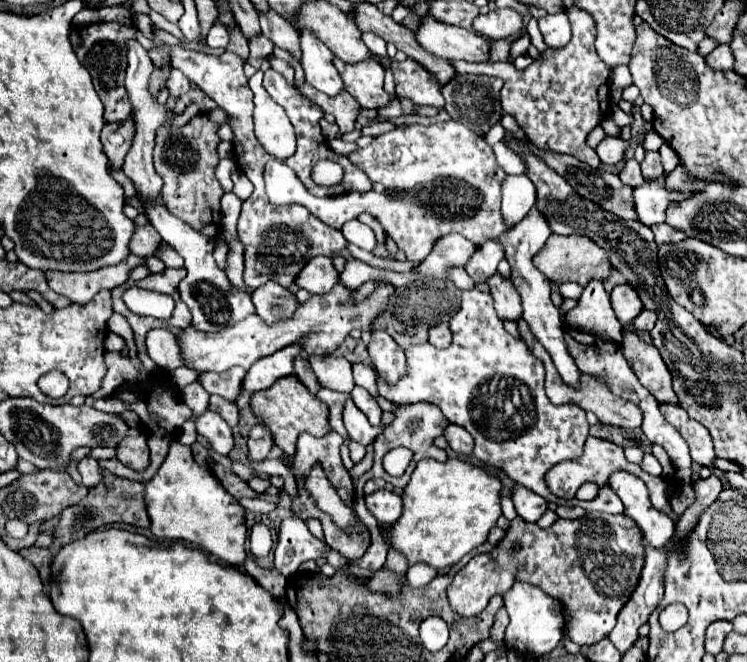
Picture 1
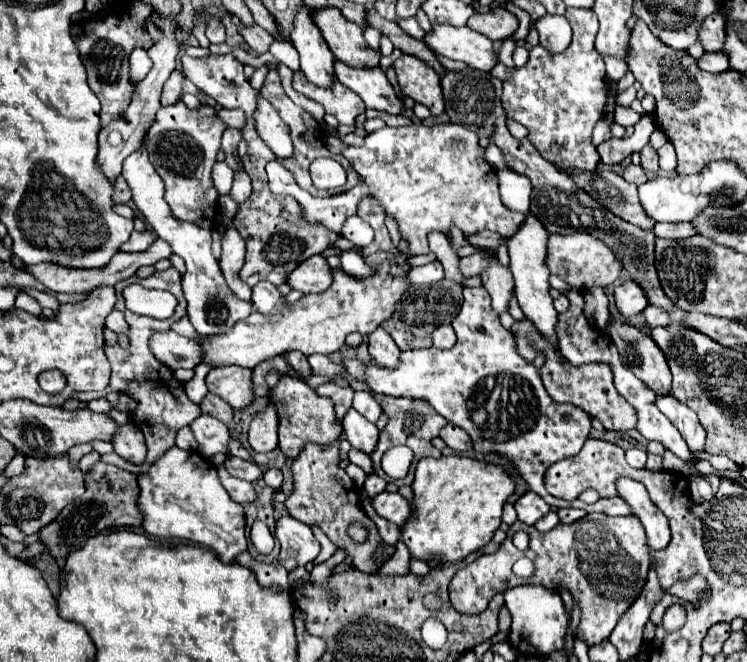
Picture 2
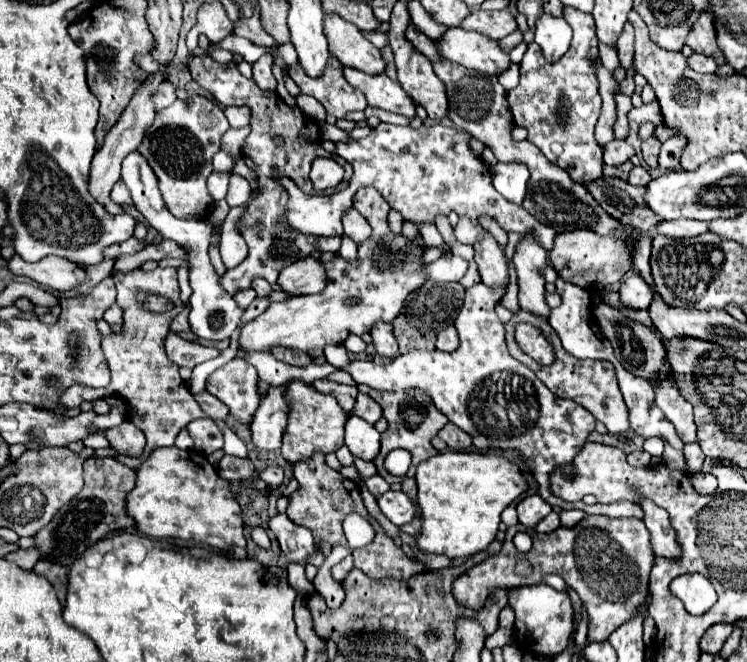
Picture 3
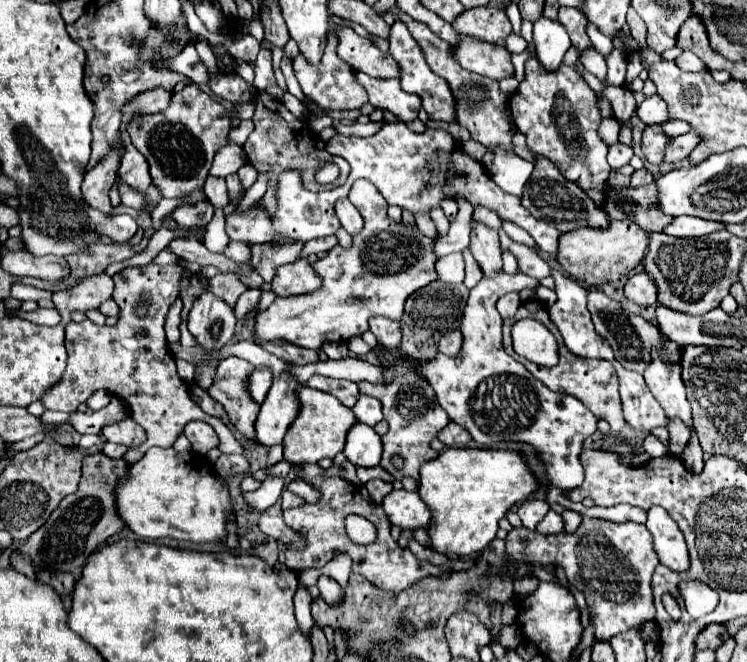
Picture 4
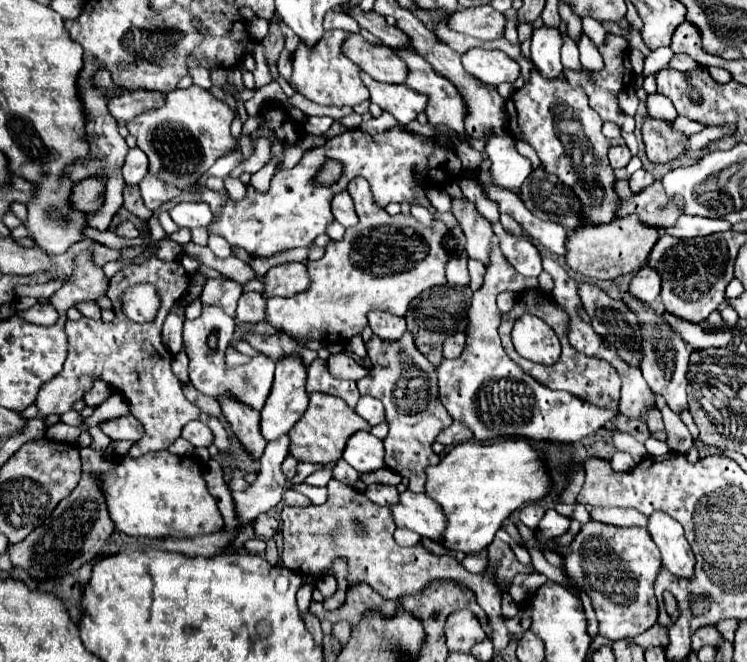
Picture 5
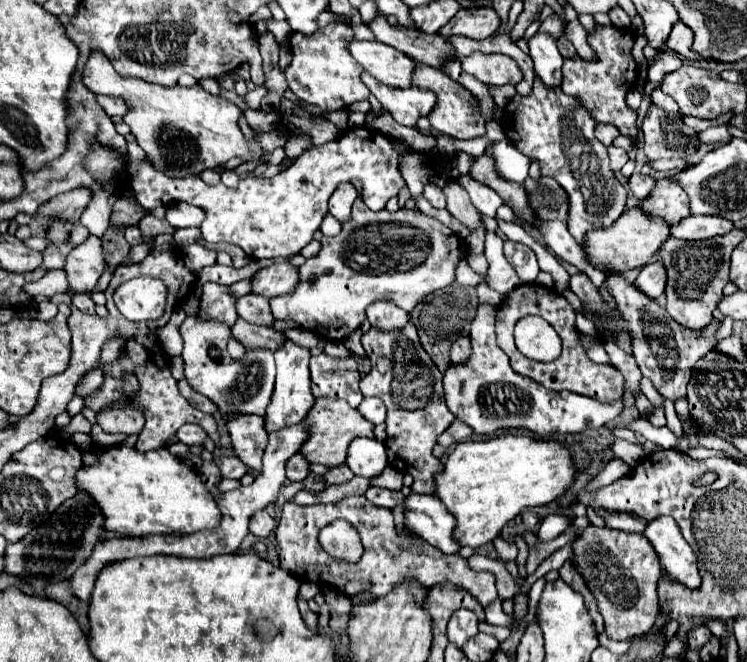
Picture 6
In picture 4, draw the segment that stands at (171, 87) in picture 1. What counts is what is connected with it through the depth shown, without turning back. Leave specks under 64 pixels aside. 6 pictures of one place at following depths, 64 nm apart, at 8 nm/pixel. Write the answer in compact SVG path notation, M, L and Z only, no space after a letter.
M154 88L142 94L136 94L134 100L128 102L128 106L124 106L122 112L122 122L128 122L134 118L134 114L156 114L162 112L168 104L170 104L170 92L164 88Z

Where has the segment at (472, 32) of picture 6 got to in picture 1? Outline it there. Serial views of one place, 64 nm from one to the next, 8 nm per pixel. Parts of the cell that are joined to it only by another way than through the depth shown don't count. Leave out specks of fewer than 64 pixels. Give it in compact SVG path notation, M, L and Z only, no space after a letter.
M498 8L474 18L472 28L490 40L500 40L516 34L522 28L522 16L512 8Z

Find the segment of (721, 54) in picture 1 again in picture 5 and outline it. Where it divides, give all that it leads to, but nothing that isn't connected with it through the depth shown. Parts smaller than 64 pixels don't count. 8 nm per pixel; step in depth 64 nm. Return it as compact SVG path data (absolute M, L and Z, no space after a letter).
M674 54L672 60L668 62L668 68L676 68L676 70L682 70L682 72L692 70L692 68L696 68L696 66L698 66L698 64L696 64L690 56L686 56L686 54Z

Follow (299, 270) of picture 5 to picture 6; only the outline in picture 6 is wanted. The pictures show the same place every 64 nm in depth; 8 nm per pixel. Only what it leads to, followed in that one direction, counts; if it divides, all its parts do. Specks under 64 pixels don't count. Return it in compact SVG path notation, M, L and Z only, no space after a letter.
M280 262L262 268L252 276L252 294L274 298L292 292L296 284L298 284L298 268L294 268L288 262Z

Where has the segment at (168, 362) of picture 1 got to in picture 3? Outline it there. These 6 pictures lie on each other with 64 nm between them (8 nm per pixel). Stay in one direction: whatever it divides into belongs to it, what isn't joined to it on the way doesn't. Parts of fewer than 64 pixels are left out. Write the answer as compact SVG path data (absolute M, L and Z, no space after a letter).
M170 334L164 340L164 350L166 350L166 354L168 354L168 358L172 362L176 362L178 366L188 366L188 368L194 368L196 364L206 362L210 358L216 358L222 352L222 350L212 348L212 346L202 346L202 344L186 342L178 334Z

